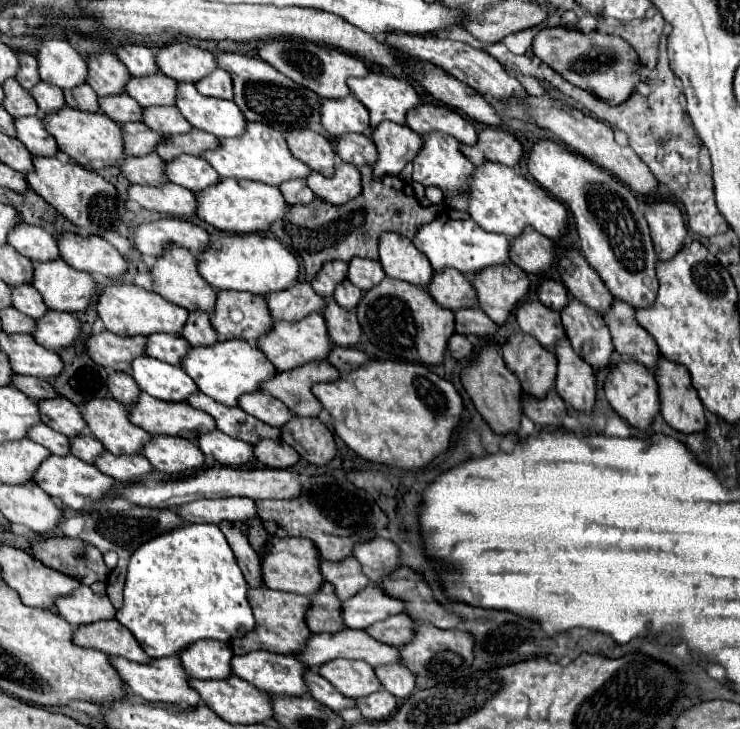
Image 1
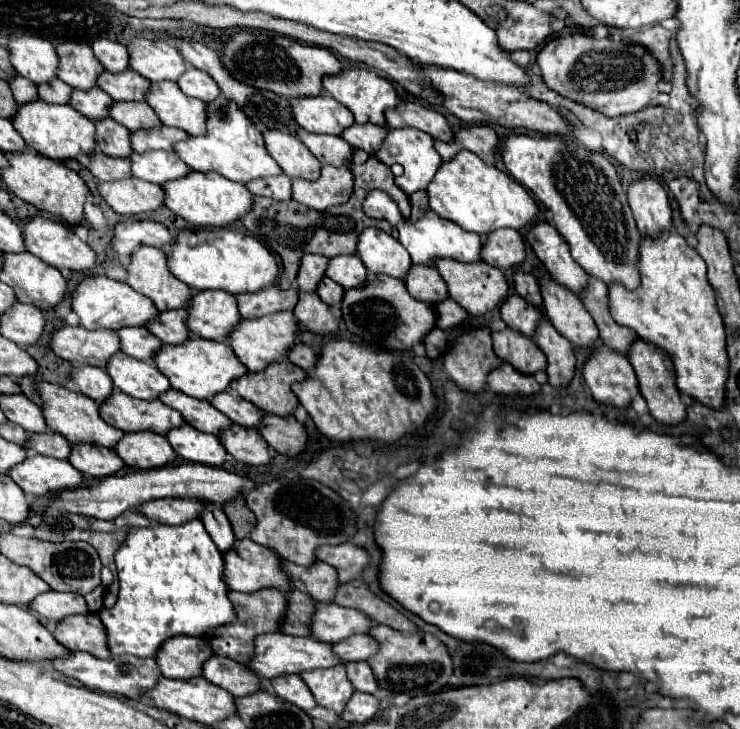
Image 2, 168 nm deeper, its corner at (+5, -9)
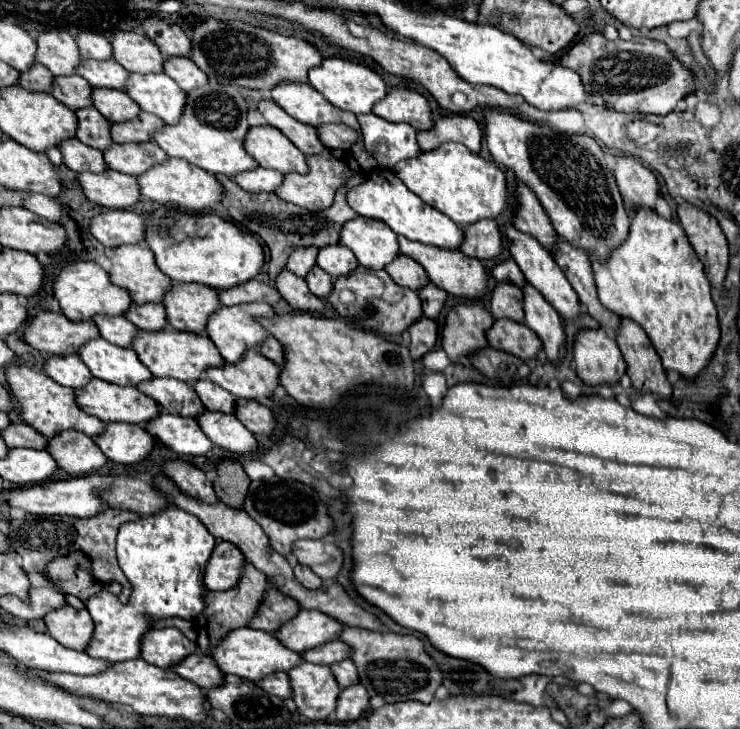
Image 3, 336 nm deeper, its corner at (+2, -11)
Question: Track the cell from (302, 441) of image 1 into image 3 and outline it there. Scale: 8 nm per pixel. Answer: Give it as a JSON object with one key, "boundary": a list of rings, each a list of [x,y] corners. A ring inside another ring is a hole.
{"boundary":[[[237,400],[235,416],[255,436],[273,436],[273,432],[277,430],[275,414],[267,406],[259,404],[255,400],[253,402],[251,400]]]}

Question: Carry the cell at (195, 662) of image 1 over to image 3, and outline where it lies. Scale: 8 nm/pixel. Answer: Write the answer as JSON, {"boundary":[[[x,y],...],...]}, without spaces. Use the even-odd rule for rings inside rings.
{"boundary":[[[155,628],[141,642],[141,658],[163,670],[175,668],[193,652],[197,652],[197,644],[185,638],[177,628]]]}

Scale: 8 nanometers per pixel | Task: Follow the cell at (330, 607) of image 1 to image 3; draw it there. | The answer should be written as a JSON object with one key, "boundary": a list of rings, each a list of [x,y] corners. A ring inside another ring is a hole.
{"boundary":[[[269,588],[265,592],[259,614],[255,616],[255,620],[251,620],[249,628],[257,628],[257,630],[265,630],[265,632],[273,634],[283,624],[293,620],[299,610],[301,610],[301,606],[297,604],[297,600],[281,594],[277,588]]]}

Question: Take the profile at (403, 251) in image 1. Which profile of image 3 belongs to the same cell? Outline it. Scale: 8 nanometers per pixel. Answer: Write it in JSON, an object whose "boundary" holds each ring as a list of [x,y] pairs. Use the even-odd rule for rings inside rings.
{"boundary":[[[363,216],[345,224],[341,244],[351,248],[359,264],[371,270],[383,270],[401,254],[397,234],[383,222]]]}

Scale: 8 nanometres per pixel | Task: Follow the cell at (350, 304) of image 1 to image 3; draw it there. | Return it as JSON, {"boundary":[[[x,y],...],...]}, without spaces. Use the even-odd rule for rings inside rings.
{"boundary":[[[317,266],[313,268],[313,272],[309,272],[305,282],[307,282],[309,290],[319,298],[327,298],[333,292],[333,278]]]}

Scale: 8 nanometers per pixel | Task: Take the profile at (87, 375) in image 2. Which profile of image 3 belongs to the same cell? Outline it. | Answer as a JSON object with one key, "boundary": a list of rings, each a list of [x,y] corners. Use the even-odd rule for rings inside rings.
{"boundary":[[[51,356],[45,362],[45,374],[51,376],[55,382],[67,386],[67,388],[85,388],[91,380],[93,374],[85,366],[85,362],[77,356]]]}

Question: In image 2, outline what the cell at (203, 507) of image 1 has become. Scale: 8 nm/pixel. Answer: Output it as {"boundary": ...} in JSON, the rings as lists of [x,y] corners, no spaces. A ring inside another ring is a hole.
{"boundary":[[[160,498],[154,502],[146,502],[136,510],[140,514],[144,514],[150,522],[156,520],[158,524],[178,526],[178,524],[184,524],[188,520],[200,518],[200,512],[204,508],[194,498]]]}

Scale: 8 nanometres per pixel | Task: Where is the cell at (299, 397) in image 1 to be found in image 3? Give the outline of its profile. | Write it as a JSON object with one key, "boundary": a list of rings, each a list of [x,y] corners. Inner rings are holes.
{"boundary":[[[251,348],[241,364],[225,364],[225,368],[211,368],[209,380],[235,398],[263,400],[271,398],[279,386],[281,366],[265,358],[259,348]]]}

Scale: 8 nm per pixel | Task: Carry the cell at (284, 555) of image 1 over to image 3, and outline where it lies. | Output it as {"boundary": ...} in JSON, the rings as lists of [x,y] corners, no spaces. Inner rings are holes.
{"boundary":[[[219,542],[213,550],[209,568],[205,570],[205,586],[209,590],[229,590],[237,586],[245,568],[245,554],[231,542]]]}

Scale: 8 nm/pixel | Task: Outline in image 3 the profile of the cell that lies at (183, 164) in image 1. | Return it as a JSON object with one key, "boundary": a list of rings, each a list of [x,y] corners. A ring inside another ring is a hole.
{"boundary":[[[155,142],[127,144],[127,146],[113,144],[113,148],[109,148],[109,152],[105,152],[103,156],[111,170],[117,170],[135,178],[145,174],[149,168],[169,160],[169,156]]]}

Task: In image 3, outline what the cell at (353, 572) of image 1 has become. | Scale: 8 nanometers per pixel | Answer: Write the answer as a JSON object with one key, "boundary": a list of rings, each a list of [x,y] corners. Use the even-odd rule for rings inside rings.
{"boundary":[[[295,564],[295,578],[309,590],[317,590],[323,586],[323,580],[313,570],[309,570],[309,566],[303,564]]]}

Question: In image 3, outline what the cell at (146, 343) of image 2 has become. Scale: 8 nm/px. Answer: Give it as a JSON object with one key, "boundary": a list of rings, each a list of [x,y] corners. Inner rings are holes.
{"boundary":[[[95,316],[93,322],[97,324],[97,328],[105,340],[109,340],[111,344],[121,346],[121,348],[131,348],[133,340],[139,334],[139,330],[123,316],[113,316],[113,318],[111,316]]]}

